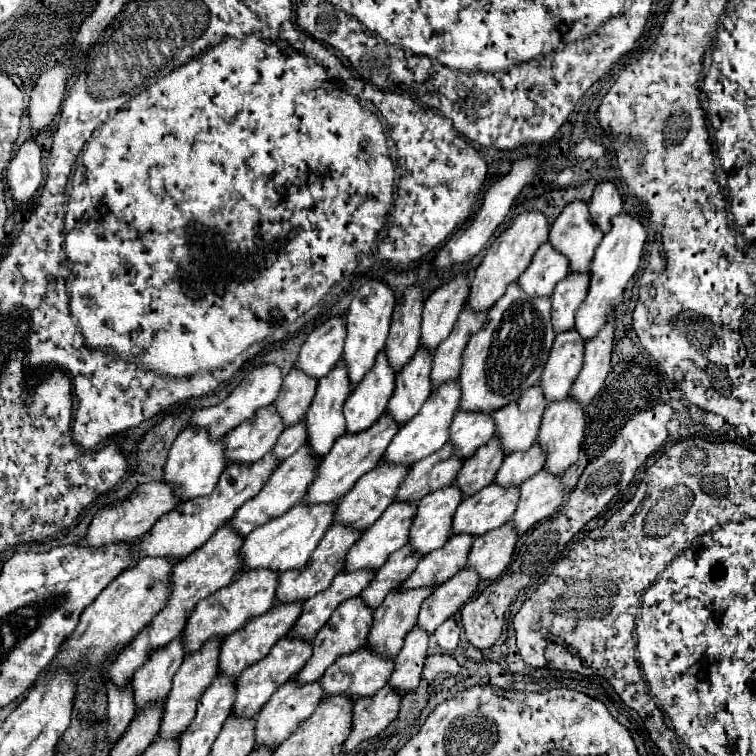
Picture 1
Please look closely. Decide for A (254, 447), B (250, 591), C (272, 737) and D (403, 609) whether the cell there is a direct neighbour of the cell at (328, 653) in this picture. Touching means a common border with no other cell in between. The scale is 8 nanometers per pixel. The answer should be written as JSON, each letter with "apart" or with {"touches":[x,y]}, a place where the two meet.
{"A":"apart","B":"apart","C":{"touches":[304,683]},"D":{"touches":[370,627]}}

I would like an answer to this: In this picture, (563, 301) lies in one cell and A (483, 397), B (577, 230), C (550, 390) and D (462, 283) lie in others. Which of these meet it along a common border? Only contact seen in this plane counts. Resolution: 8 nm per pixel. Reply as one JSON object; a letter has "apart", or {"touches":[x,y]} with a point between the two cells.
{"A":{"touches":[550,316]},"B":{"touches":[579,271]},"C":{"touches":[565,330]},"D":"apart"}

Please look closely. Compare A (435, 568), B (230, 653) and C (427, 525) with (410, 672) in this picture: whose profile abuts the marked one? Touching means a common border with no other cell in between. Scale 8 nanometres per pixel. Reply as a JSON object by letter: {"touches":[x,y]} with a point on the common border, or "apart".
{"A":"apart","B":"apart","C":"apart"}

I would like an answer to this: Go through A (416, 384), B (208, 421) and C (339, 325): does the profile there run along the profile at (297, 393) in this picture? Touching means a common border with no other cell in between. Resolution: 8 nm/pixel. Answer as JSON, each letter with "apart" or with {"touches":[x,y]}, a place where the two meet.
{"A":"apart","B":{"touches":[280,389]},"C":{"touches":[305,372]}}

